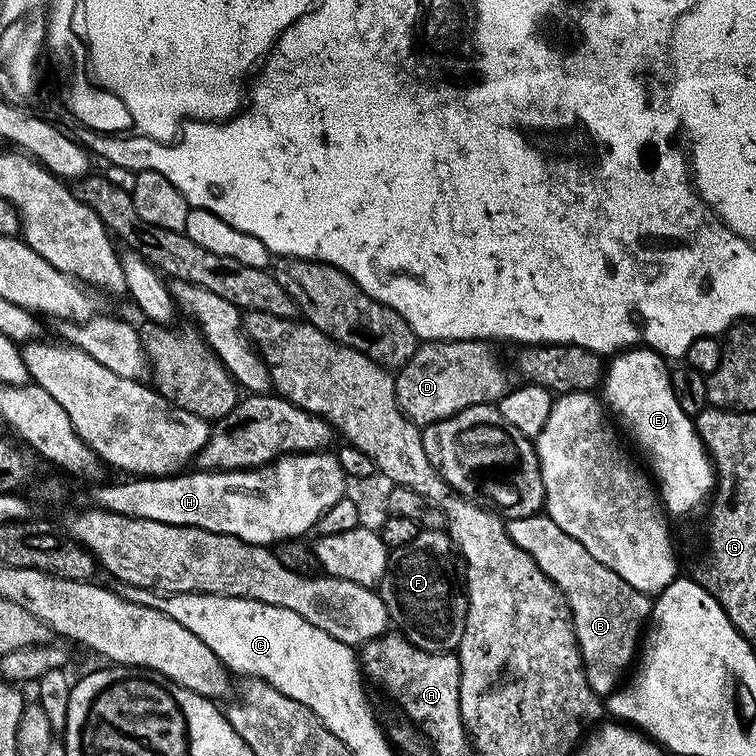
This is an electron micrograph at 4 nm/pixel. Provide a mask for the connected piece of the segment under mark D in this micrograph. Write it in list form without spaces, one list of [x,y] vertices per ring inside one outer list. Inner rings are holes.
[[[430,340],[421,343],[416,352],[395,373],[396,401],[404,417],[417,426],[450,418],[456,412],[479,404],[495,405],[510,391],[508,376],[496,357],[491,343],[482,340]]]

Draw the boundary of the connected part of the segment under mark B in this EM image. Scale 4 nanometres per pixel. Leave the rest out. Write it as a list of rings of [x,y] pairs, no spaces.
[[[547,514],[509,519],[506,527],[511,540],[534,558],[535,564],[563,594],[571,610],[587,684],[597,696],[610,696],[619,687],[620,672],[629,666],[635,652],[637,655],[644,625],[651,617],[651,597],[618,578],[618,574],[598,562],[576,538],[566,534]]]

